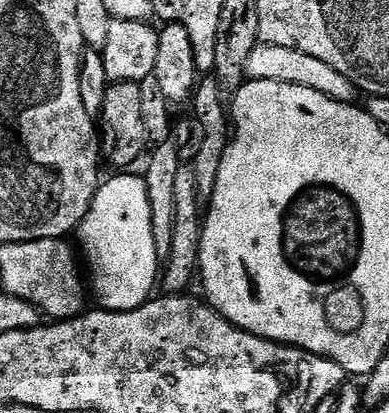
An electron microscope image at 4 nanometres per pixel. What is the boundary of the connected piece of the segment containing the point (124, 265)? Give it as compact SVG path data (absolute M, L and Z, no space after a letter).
M121 172L110 182L102 181L94 196L90 210L79 227L81 250L89 261L93 273L93 290L97 293L96 305L103 310L134 310L147 300L145 294L145 250L147 254L147 220L141 215L141 202L148 198L144 177L137 178L133 172Z

